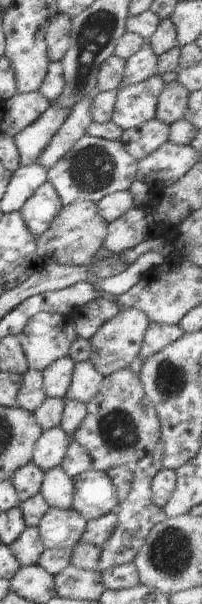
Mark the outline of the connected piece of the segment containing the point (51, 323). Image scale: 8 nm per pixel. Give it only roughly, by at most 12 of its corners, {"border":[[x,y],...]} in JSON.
{"border":[[34,314],[16,335],[28,368],[43,371],[76,340],[73,317]]}

